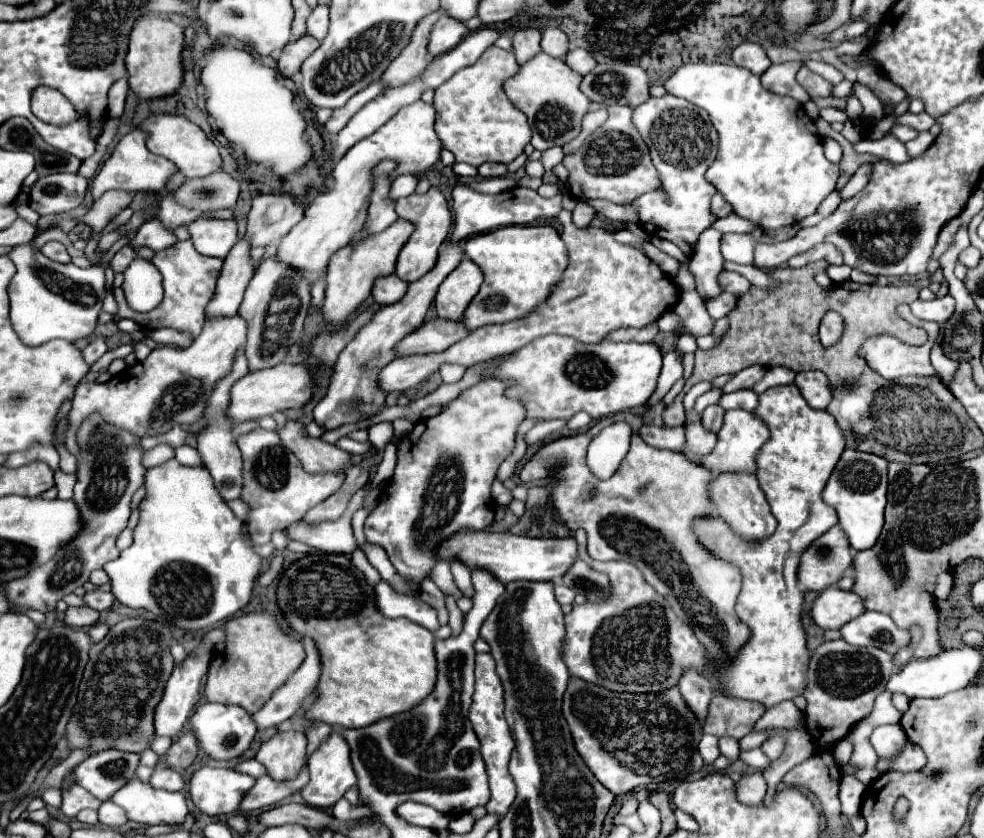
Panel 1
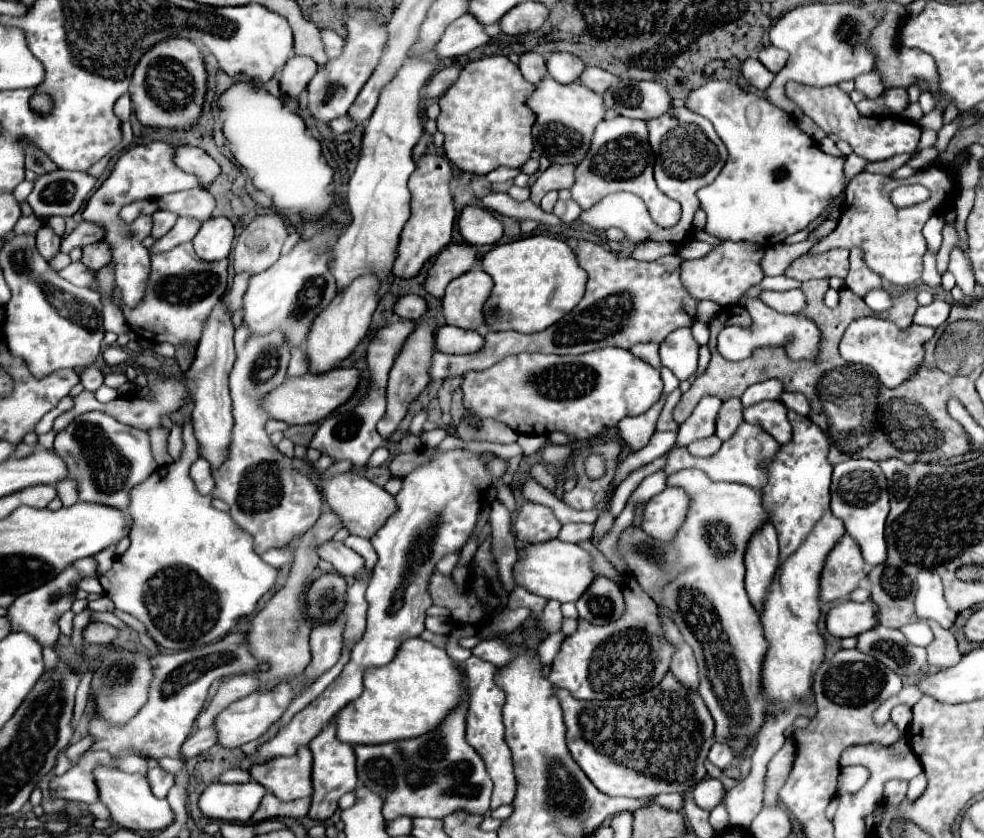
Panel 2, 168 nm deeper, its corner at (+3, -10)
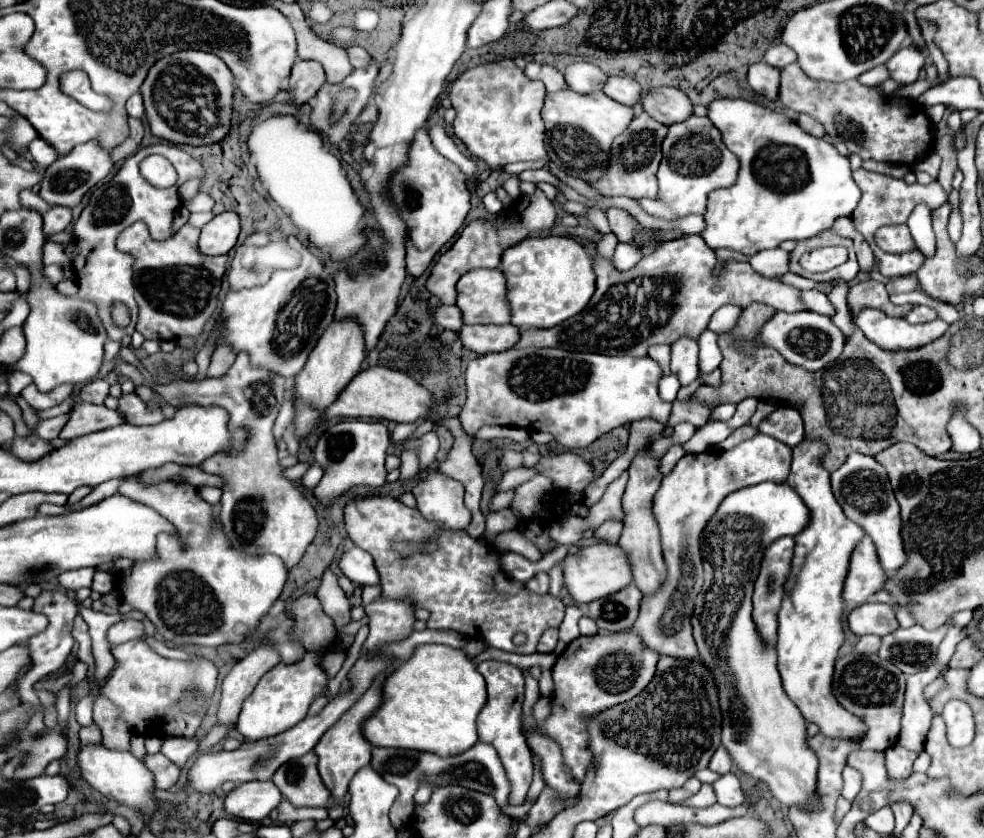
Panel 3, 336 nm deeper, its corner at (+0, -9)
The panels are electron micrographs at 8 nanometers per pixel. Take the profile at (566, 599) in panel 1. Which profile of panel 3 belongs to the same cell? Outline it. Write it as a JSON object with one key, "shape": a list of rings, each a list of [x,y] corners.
{"shape":[[[548,629],[538,643],[538,653],[552,653],[556,643],[558,643],[558,629]]]}

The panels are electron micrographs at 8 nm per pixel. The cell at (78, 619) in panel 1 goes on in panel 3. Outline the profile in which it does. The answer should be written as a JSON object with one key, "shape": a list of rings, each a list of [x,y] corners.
{"shape":[[[120,621],[108,629],[108,643],[120,645],[132,639],[140,639],[144,635],[144,625],[140,621]]]}

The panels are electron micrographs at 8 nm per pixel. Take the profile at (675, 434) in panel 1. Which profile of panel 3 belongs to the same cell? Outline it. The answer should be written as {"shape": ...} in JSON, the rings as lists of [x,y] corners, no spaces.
{"shape":[[[758,431],[754,437],[738,443],[728,451],[716,449],[696,455],[686,453],[676,463],[674,471],[662,479],[662,485],[654,495],[654,515],[660,525],[662,555],[668,575],[656,593],[646,595],[640,601],[640,615],[634,623],[634,631],[642,637],[644,645],[656,649],[660,655],[674,659],[698,659],[690,615],[694,597],[702,585],[702,559],[698,547],[700,533],[708,517],[716,513],[716,505],[720,505],[720,501],[732,493],[732,489],[742,489],[764,481],[784,483],[790,473],[790,461],[792,449],[788,445]]]}

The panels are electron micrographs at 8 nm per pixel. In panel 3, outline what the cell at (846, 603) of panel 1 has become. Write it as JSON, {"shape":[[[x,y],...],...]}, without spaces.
{"shape":[[[864,603],[850,611],[848,615],[850,631],[856,635],[888,635],[898,629],[894,609],[886,603]]]}

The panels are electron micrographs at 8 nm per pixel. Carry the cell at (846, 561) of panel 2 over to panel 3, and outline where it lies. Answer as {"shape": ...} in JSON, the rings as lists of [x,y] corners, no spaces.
{"shape":[[[862,537],[862,541],[854,547],[850,555],[850,569],[844,579],[842,599],[848,607],[856,607],[866,603],[878,589],[884,587],[886,573],[878,563],[876,549],[870,537]]]}

